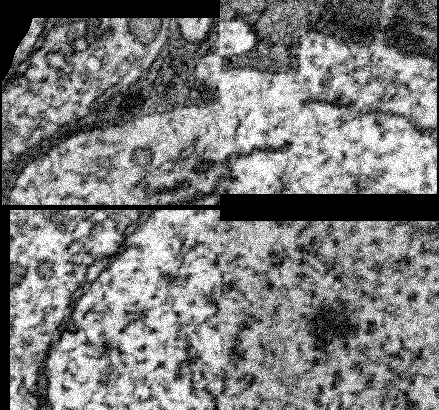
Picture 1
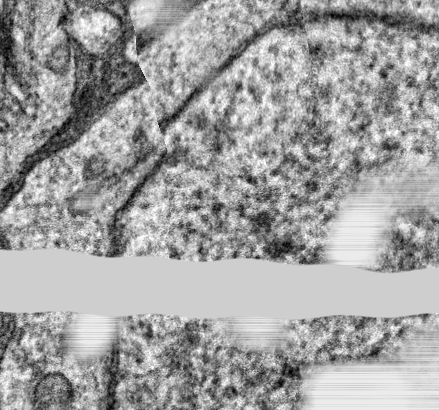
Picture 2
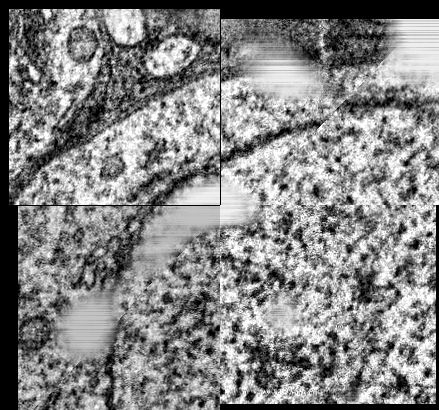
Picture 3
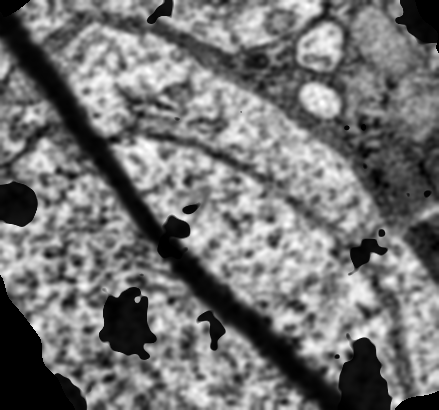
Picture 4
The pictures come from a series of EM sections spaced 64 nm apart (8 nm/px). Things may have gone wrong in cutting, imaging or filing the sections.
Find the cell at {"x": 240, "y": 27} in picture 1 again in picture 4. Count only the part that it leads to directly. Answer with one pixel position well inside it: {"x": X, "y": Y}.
{"x": 321, "y": 101}

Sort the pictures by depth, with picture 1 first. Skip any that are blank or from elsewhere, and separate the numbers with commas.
1, 3, 2, 4

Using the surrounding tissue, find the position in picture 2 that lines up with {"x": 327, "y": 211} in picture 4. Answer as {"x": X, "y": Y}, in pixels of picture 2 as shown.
{"x": 249, "y": 26}

